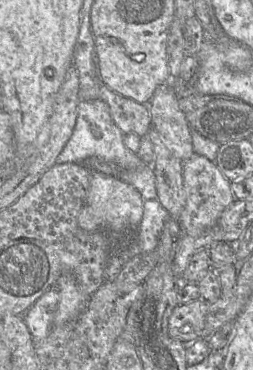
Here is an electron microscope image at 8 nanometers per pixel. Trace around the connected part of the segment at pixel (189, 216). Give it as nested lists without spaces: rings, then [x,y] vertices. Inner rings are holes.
[[[193,154],[183,162],[185,207],[179,217],[183,234],[199,237],[216,226],[223,211],[234,202],[231,182],[221,173],[215,162],[205,156]]]

